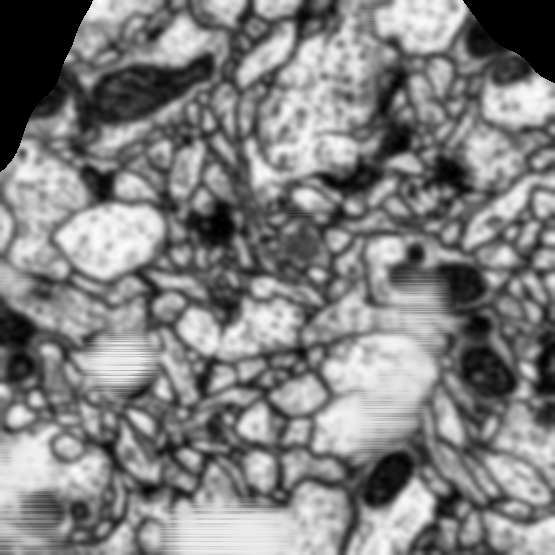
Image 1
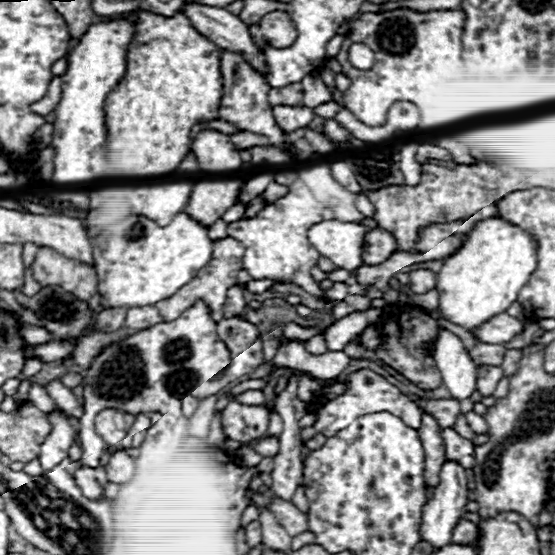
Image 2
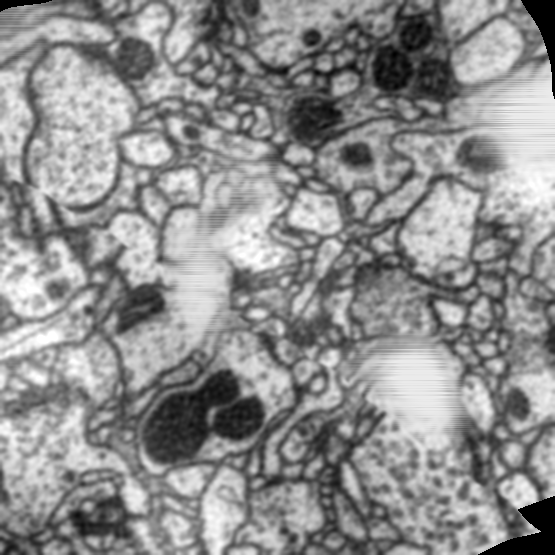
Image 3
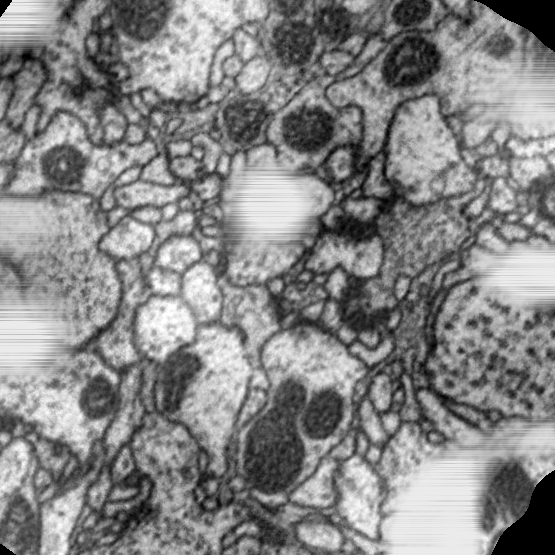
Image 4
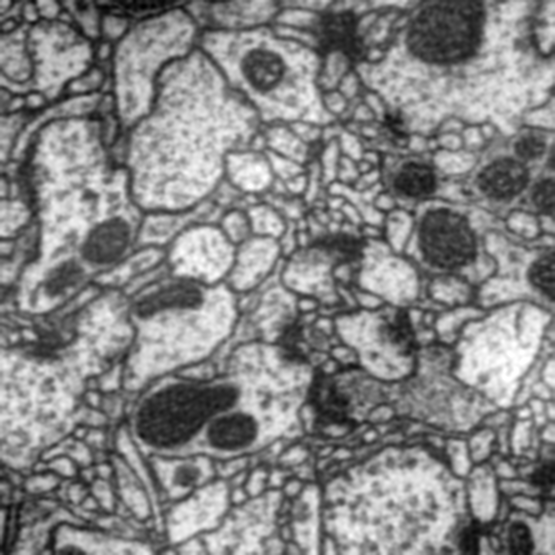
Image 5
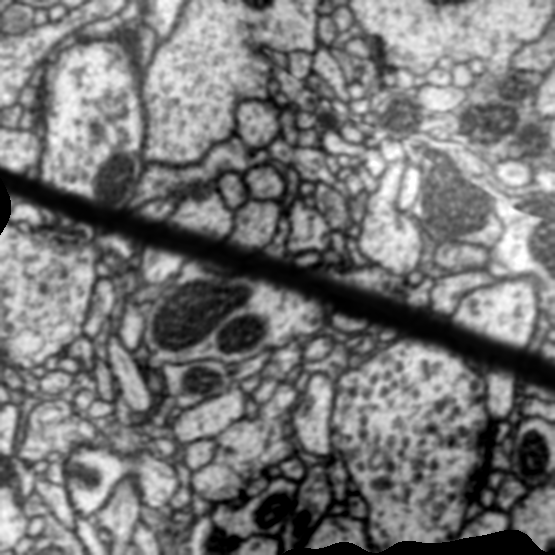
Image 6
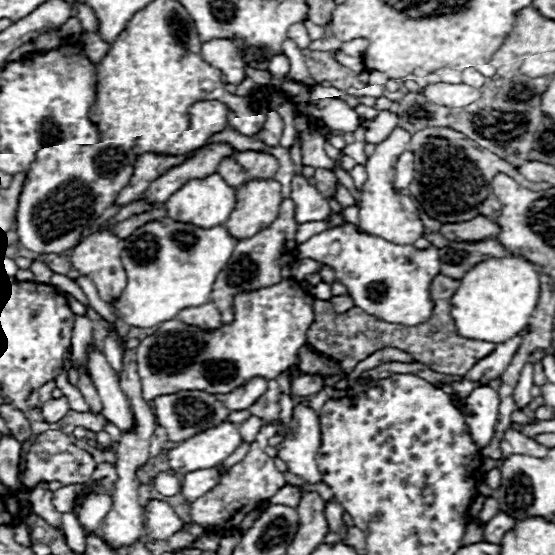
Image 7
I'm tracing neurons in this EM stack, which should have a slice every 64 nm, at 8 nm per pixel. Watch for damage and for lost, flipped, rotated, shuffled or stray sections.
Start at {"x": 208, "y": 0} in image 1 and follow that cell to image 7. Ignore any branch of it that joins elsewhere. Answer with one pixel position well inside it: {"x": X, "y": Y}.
{"x": 531, "y": 549}

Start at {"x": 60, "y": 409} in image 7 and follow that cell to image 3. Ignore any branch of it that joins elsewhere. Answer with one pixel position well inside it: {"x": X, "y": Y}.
{"x": 55, "y": 549}

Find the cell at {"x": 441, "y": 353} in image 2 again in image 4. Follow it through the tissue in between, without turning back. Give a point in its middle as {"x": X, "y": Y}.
{"x": 476, "y": 207}

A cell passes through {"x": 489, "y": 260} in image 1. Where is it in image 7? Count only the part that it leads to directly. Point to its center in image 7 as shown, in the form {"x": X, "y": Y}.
{"x": 184, "y": 414}

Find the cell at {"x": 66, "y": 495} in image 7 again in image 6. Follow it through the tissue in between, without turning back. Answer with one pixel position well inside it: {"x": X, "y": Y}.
{"x": 55, "y": 473}

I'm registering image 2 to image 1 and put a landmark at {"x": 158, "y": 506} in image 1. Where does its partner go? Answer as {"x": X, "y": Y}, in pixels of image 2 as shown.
{"x": 291, "y": 62}

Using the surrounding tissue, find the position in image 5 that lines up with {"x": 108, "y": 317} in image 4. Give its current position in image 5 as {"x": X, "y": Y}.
{"x": 177, "y": 202}

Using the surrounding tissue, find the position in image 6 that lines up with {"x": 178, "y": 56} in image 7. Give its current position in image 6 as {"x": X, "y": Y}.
{"x": 232, "y": 49}

